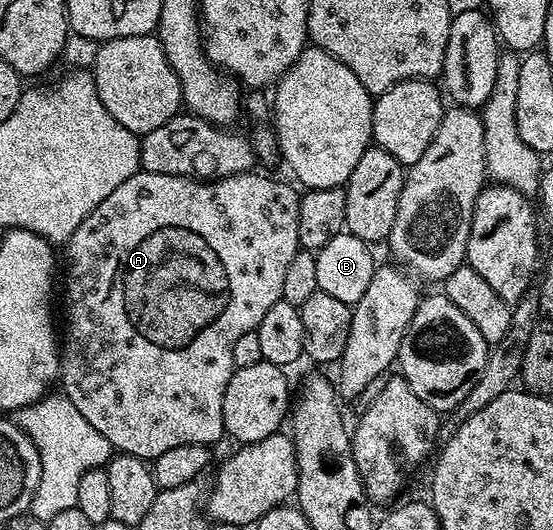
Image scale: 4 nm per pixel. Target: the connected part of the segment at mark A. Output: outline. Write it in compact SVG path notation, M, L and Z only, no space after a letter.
M136 171L131 177L127 177L127 181L123 181L123 185L119 185L119 189L114 189L104 201L99 201L99 205L85 218L83 225L79 225L79 229L75 229L75 233L71 233L69 242L64 244L65 337L63 333L63 342L59 347L59 387L63 394L69 398L71 405L75 405L75 409L79 409L79 413L83 413L83 417L87 417L87 421L91 421L91 425L95 425L95 429L99 429L99 433L103 433L103 437L107 437L107 441L113 446L114 452L122 455L134 455L140 459L152 461L159 458L163 453L167 453L167 449L175 449L179 445L214 445L213 443L217 443L220 439L223 439L225 435L223 393L227 393L227 381L231 381L235 370L231 361L231 349L235 346L237 338L243 337L243 333L257 330L259 321L263 321L267 309L271 309L271 305L275 305L281 300L283 277L287 274L287 265L291 265L291 257L295 257L295 253L301 247L301 242L299 241L299 201L301 200L301 195L298 188L292 182L289 182L290 184L284 183L281 179L268 179L265 175L257 174L227 175L202 181L188 175L164 175L163 173L151 173L150 171Z

